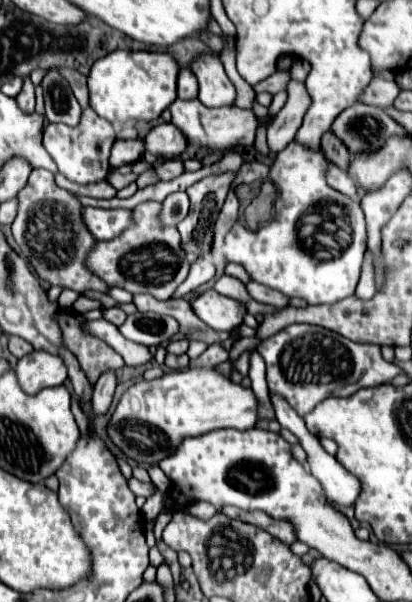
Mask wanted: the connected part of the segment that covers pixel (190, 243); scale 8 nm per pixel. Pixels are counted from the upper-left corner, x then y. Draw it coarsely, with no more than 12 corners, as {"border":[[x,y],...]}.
{"border":[[237,173],[209,175],[187,189],[191,209],[177,229],[181,249],[207,257]]}

